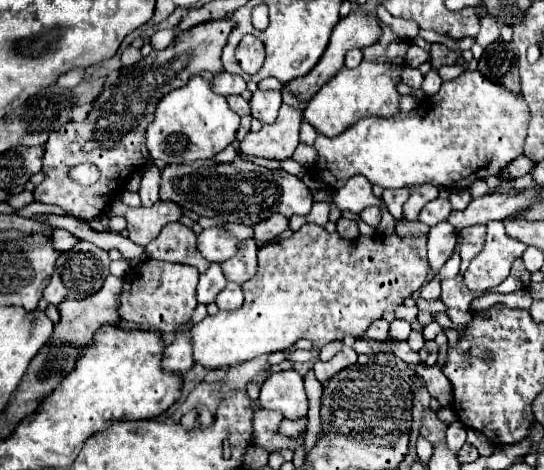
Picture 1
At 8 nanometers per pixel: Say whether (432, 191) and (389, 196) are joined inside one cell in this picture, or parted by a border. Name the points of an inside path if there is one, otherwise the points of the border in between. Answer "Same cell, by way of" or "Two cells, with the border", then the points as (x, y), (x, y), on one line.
Two cells, with the border (403, 218), (403, 207), (406, 203), (406, 200), (408, 200), (409, 195), (411, 194), (411, 187)

